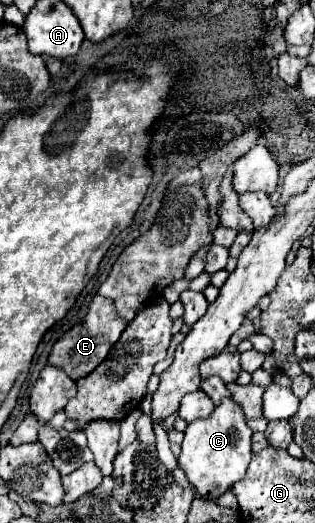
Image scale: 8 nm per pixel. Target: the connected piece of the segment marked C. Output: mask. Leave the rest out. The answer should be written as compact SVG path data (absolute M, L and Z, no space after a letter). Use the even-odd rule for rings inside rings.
M225 397L225 401L221 401L207 419L197 419L187 425L179 467L185 471L189 483L201 497L219 499L235 481L245 477L251 461L251 435L253 431L247 427L241 405L237 407L231 397Z

